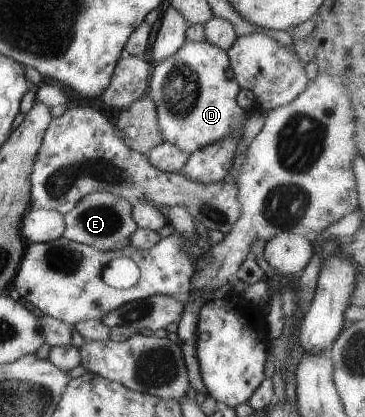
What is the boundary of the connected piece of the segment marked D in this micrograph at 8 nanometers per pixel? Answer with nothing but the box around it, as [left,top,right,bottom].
[147,40,246,153]

